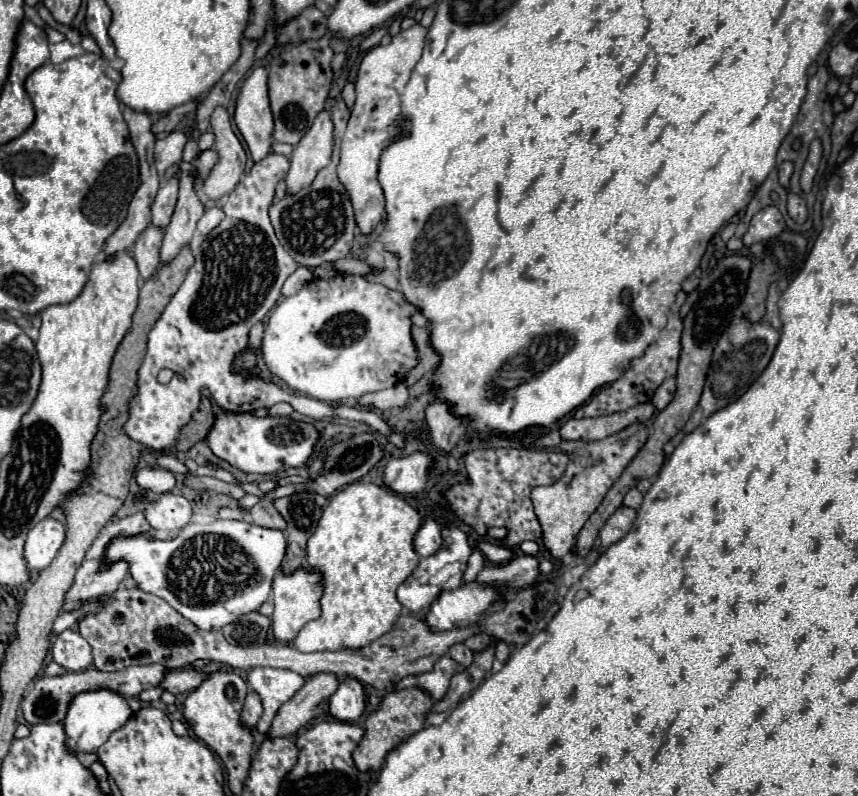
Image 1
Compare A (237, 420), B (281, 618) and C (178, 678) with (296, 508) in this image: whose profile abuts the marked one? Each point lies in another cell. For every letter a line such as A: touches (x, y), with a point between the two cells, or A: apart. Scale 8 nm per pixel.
A: apart
B: touches (292, 570)
C: apart

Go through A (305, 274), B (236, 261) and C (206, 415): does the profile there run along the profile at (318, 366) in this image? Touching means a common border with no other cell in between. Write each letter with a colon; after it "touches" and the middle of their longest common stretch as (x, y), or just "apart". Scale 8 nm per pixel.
A: touches (299, 290)
B: touches (310, 396)
C: apart

